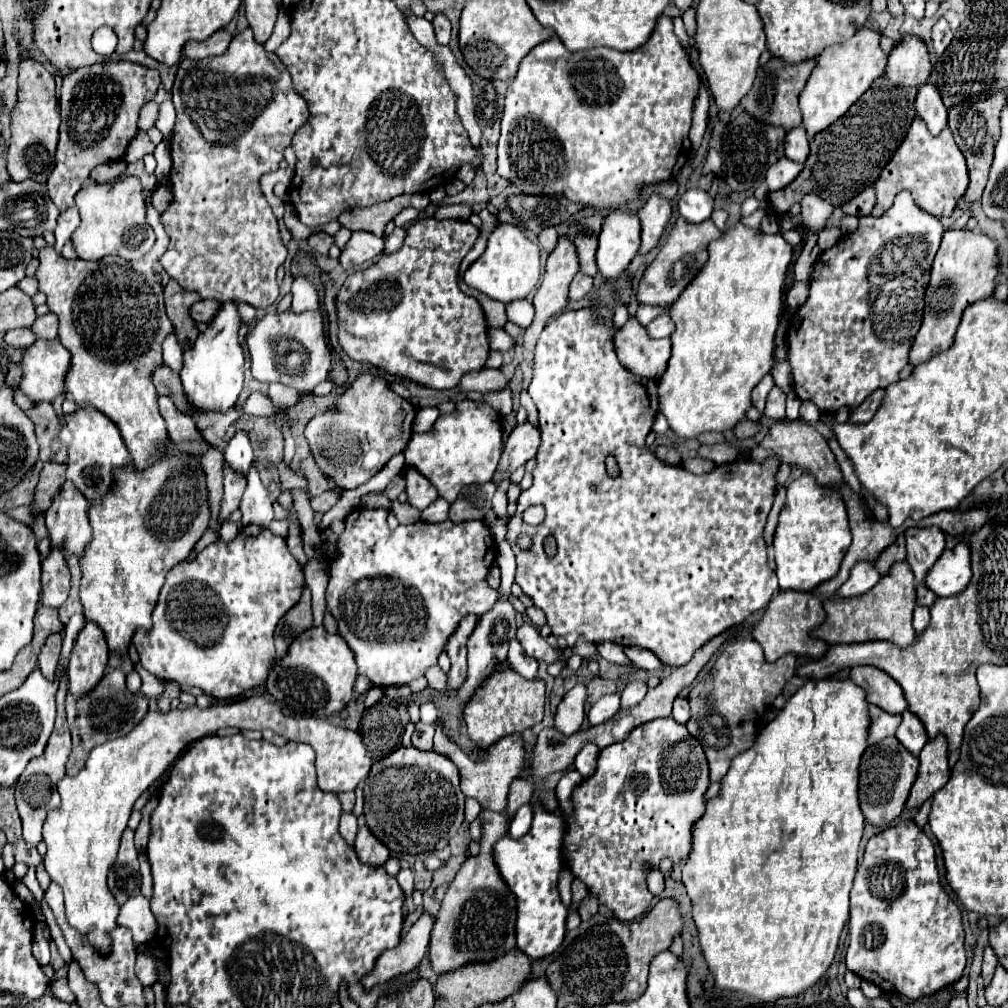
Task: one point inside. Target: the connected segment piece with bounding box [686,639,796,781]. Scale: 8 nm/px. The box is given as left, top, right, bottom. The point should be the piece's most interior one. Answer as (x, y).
(726, 704)

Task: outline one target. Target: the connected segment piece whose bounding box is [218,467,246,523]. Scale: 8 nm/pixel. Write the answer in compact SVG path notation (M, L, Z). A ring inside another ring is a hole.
M224 467L224 499L222 499L222 511L218 515L218 521L222 523L232 511L238 509L238 503L242 499L246 481L236 475L230 467Z

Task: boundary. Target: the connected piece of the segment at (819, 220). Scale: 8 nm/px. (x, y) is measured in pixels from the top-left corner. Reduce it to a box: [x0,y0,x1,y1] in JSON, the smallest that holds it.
[800,193,834,237]

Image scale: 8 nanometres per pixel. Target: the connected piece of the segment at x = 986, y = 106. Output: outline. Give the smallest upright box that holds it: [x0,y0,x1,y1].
[948,91,1006,203]

